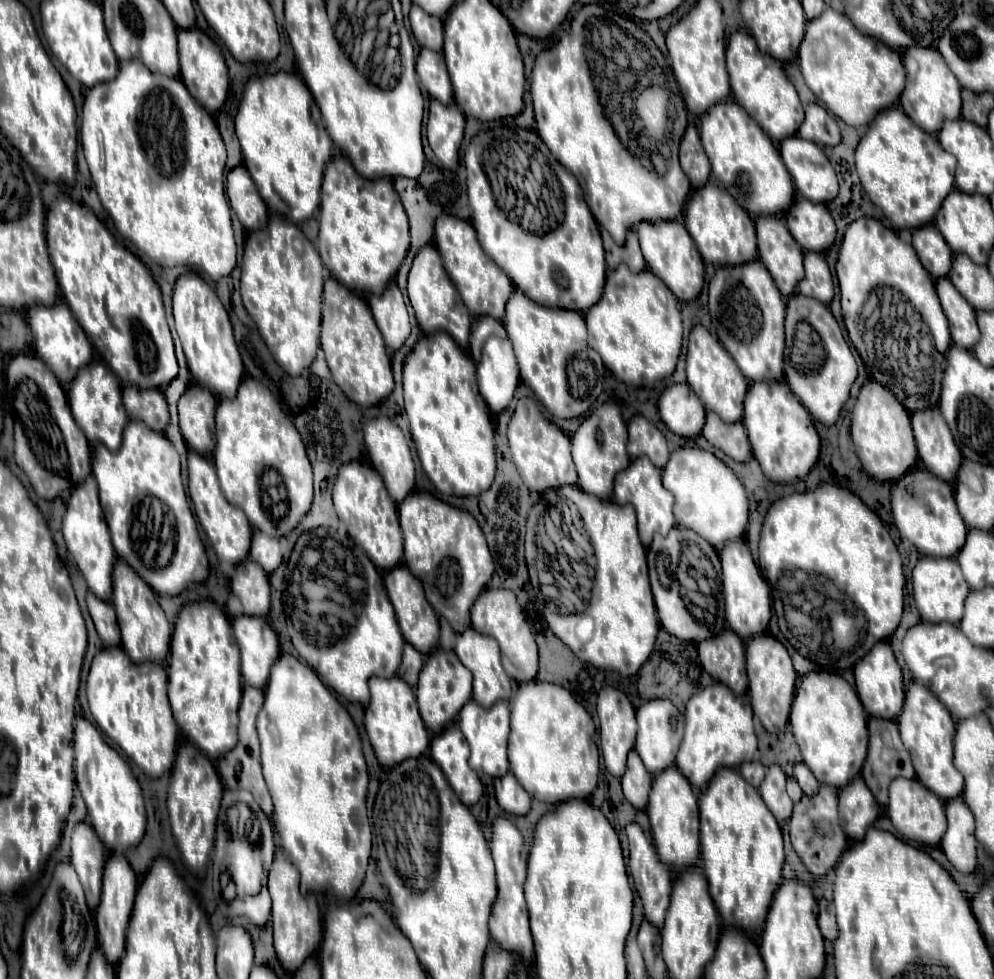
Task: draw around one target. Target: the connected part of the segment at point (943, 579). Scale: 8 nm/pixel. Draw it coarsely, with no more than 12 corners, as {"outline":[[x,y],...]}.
{"outline":[[956,558],[912,570],[924,622],[958,624],[970,588]]}

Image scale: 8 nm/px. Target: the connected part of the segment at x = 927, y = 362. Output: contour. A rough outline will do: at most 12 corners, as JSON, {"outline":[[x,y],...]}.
{"outline":[[878,220],[844,234],[844,326],[908,412],[952,340],[934,280]]}

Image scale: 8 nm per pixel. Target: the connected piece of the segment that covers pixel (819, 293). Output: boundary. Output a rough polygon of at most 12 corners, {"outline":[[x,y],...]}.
{"outline":[[806,252],[806,278],[798,292],[822,304],[834,298],[830,268]]}

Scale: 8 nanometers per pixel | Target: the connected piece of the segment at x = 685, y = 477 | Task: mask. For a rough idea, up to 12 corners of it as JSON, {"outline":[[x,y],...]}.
{"outline":[[698,448],[672,452],[674,518],[720,550],[742,538],[748,496]]}

